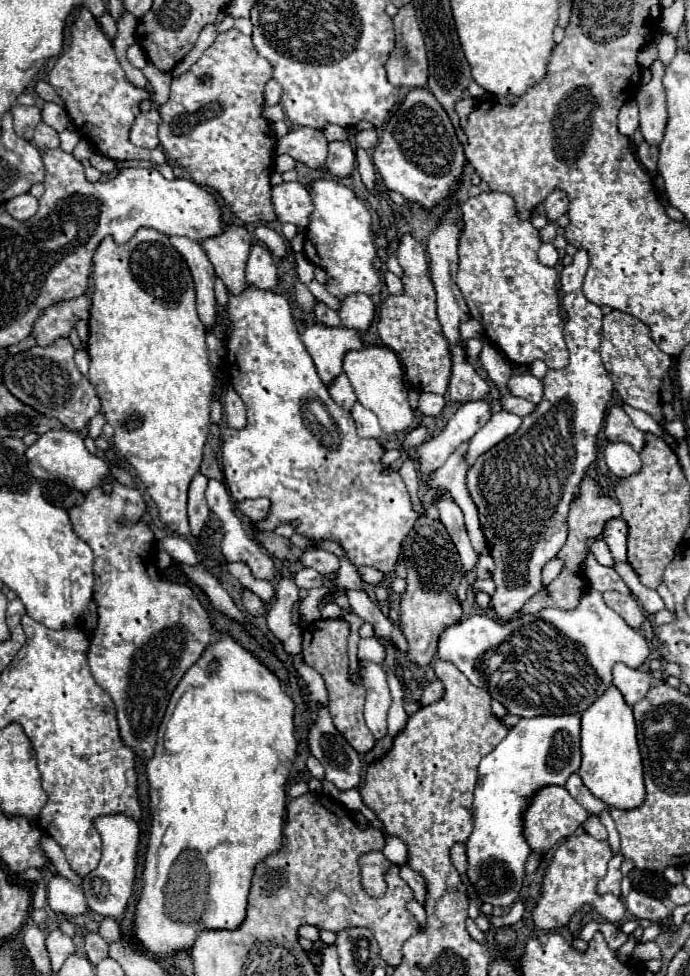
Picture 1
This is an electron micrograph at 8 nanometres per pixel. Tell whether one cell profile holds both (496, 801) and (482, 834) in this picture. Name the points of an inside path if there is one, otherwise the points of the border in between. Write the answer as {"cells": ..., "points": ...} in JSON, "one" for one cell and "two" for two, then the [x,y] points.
{"cells":"one","points":[[487,825]]}

